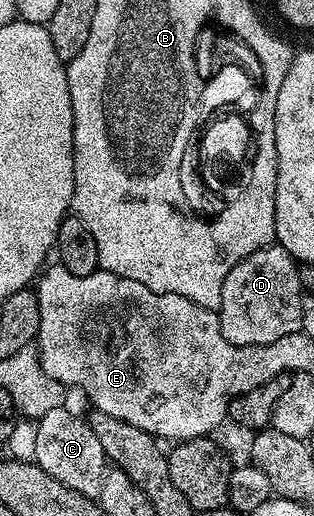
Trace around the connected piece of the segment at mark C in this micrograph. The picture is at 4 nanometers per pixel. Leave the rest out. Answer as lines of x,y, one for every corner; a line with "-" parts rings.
67,407
54,409
38,418
35,426
37,451
34,462
41,467
41,471
45,471
45,475
53,475
57,483
95,499
101,491
101,483
109,468
109,462
97,435
93,435
93,427
89,427
89,423
82,416
78,417
69,410

